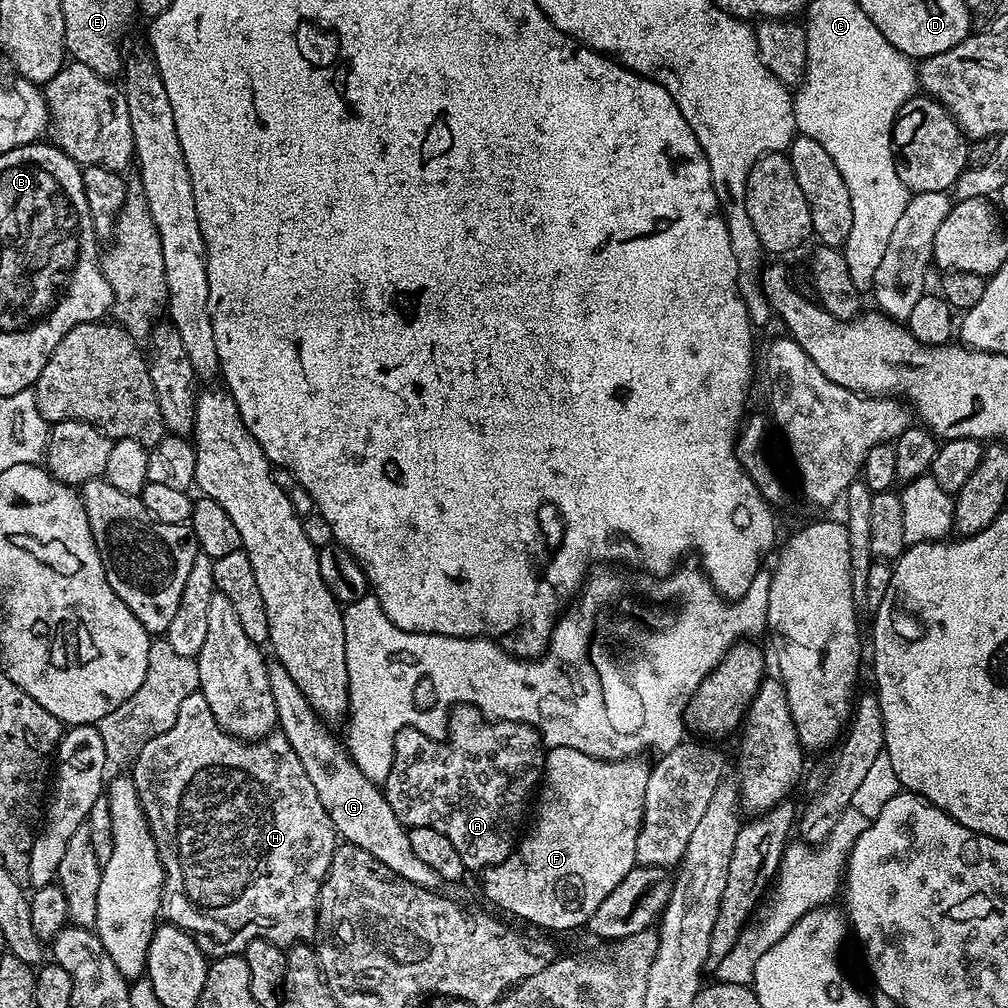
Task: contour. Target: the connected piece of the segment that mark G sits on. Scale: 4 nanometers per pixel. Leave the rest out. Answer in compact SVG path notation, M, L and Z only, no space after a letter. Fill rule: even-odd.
M278 662L268 664L270 678L270 694L274 694L274 710L278 731L286 734L286 742L294 746L294 754L302 762L306 774L318 794L322 806L326 806L326 814L330 814L330 822L334 822L341 841L366 850L366 854L374 854L382 866L386 866L394 874L406 878L406 882L414 882L431 892L439 892L457 902L463 901L464 884L455 880L442 878L442 874L434 874L426 862L414 854L410 847L408 829L390 810L390 802L385 798L381 785L370 782L362 770L352 761L352 755L343 743L331 732L329 725L321 720L320 715L306 702L306 694L294 686L294 678L286 674L286 666Z

